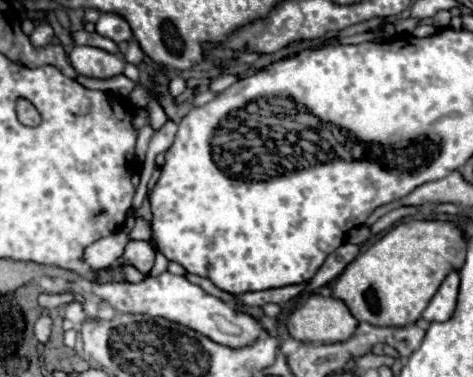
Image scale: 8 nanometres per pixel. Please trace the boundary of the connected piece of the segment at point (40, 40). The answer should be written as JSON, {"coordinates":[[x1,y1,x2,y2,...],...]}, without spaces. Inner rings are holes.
{"coordinates":[[39,24,39,26,33,30,33,34,29,36,29,40,31,40,31,44,33,44,35,48,45,48,47,44,53,42,53,28,51,28,49,24]]}

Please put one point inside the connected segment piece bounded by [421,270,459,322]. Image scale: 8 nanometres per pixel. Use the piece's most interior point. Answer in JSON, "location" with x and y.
{"location":[442,305]}

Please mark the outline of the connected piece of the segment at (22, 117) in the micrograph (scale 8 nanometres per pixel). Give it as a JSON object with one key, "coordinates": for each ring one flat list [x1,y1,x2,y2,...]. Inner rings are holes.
{"coordinates":[[19,98,17,100,17,118,21,124,25,126,37,126,41,122,41,116,39,112,33,108,33,104,25,98]]}

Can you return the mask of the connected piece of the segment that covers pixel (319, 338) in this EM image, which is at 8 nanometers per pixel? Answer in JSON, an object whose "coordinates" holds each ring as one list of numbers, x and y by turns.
{"coordinates":[[311,294,289,318,287,318,287,332,291,338,299,340,299,342,317,342,317,344,339,344,339,342,347,342,355,328,359,326,359,322,353,318,353,314,349,312,349,308,341,302,335,300,331,296,319,296,319,294]]}

